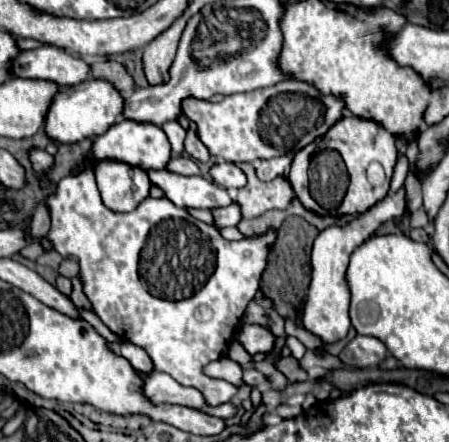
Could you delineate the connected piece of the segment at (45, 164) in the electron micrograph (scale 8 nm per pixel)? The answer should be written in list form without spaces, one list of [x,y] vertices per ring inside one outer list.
[[[32,150],[30,160],[32,160],[34,170],[38,172],[38,176],[42,176],[52,166],[52,156],[48,152],[44,152],[44,150]]]

